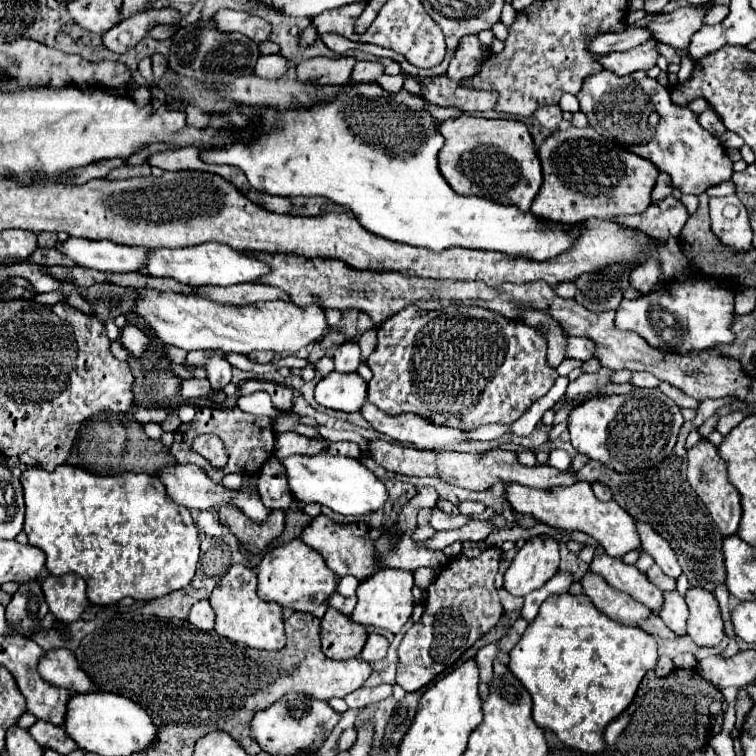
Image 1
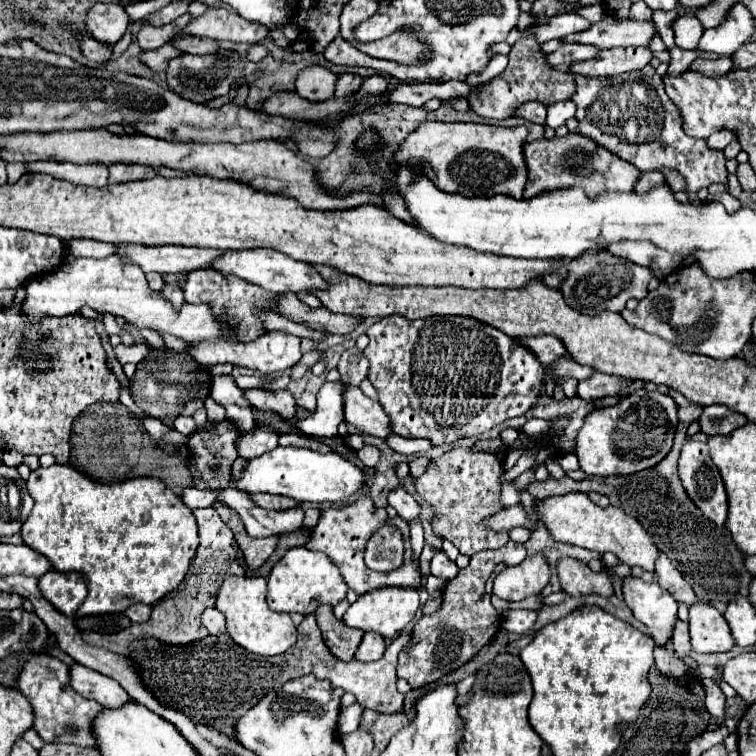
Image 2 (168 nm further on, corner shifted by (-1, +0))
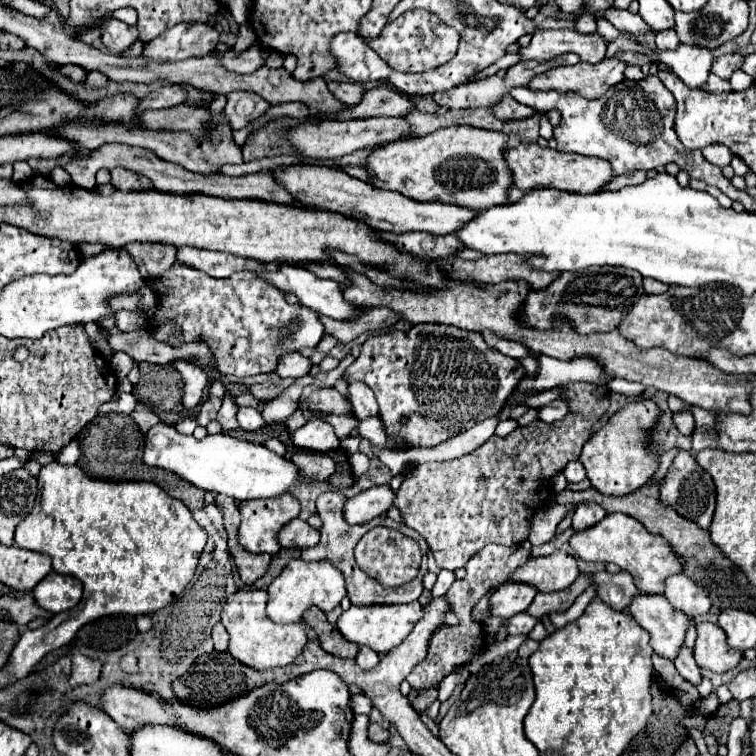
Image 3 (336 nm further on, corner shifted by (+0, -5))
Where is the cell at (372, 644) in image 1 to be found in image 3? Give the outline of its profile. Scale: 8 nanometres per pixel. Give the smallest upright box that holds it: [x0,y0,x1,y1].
[356,647,378,671]

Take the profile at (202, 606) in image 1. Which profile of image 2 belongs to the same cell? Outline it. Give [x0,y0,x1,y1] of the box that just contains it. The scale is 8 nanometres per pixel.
[201,608,225,634]

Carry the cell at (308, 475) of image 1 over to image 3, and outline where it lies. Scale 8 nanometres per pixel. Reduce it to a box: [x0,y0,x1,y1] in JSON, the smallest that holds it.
[142,421,304,501]

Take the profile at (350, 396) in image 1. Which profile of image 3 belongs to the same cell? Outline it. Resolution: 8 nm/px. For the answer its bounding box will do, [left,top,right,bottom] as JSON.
[292,421,340,453]

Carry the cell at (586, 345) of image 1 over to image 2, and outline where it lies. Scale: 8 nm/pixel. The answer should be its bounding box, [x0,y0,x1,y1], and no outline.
[521,336,567,366]

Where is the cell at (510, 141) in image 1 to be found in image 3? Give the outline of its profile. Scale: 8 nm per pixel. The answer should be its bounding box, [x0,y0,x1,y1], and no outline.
[366,127,512,211]

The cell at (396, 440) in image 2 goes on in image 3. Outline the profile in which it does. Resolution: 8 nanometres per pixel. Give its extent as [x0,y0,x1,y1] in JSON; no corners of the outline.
[358,417,386,447]

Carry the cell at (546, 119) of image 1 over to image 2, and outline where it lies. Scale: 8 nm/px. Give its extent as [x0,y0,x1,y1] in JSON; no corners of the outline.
[517,102,547,126]

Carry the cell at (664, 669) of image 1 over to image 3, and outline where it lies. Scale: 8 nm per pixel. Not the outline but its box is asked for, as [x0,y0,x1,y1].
[652,655,684,687]

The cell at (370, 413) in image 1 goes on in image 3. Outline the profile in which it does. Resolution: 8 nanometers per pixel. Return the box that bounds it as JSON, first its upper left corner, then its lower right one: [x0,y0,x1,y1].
[298,389,354,417]

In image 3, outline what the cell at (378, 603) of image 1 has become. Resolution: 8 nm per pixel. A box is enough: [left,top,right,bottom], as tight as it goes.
[336,601,422,653]

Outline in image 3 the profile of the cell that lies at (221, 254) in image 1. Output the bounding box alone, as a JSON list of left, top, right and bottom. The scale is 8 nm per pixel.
[260,263,364,321]

